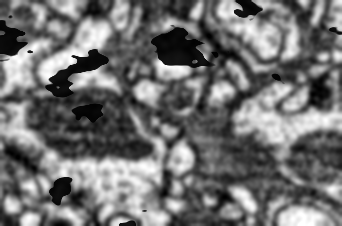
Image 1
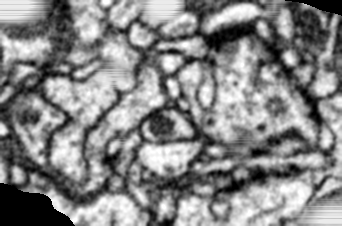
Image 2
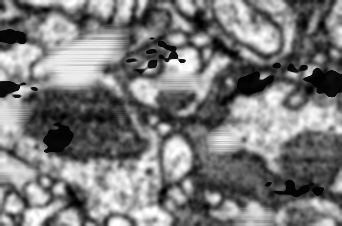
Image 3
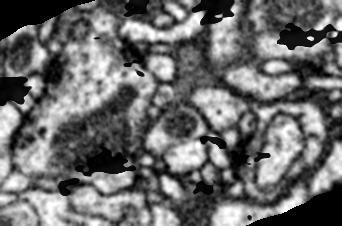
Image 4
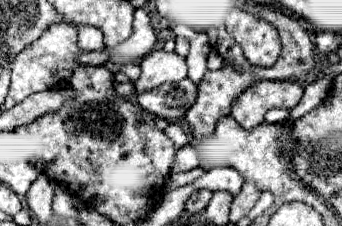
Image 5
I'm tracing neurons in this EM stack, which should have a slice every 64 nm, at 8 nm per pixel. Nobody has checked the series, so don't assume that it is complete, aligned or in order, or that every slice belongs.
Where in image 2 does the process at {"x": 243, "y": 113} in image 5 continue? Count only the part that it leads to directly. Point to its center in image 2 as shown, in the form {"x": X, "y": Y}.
{"x": 84, "y": 101}

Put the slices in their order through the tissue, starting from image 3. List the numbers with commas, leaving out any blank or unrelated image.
3, 1, 4, 5, 2

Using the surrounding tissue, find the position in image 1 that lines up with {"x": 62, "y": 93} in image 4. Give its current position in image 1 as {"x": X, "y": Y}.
{"x": 82, "y": 178}

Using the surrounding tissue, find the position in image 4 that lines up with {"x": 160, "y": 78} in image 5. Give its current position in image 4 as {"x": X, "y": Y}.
{"x": 175, "y": 149}

